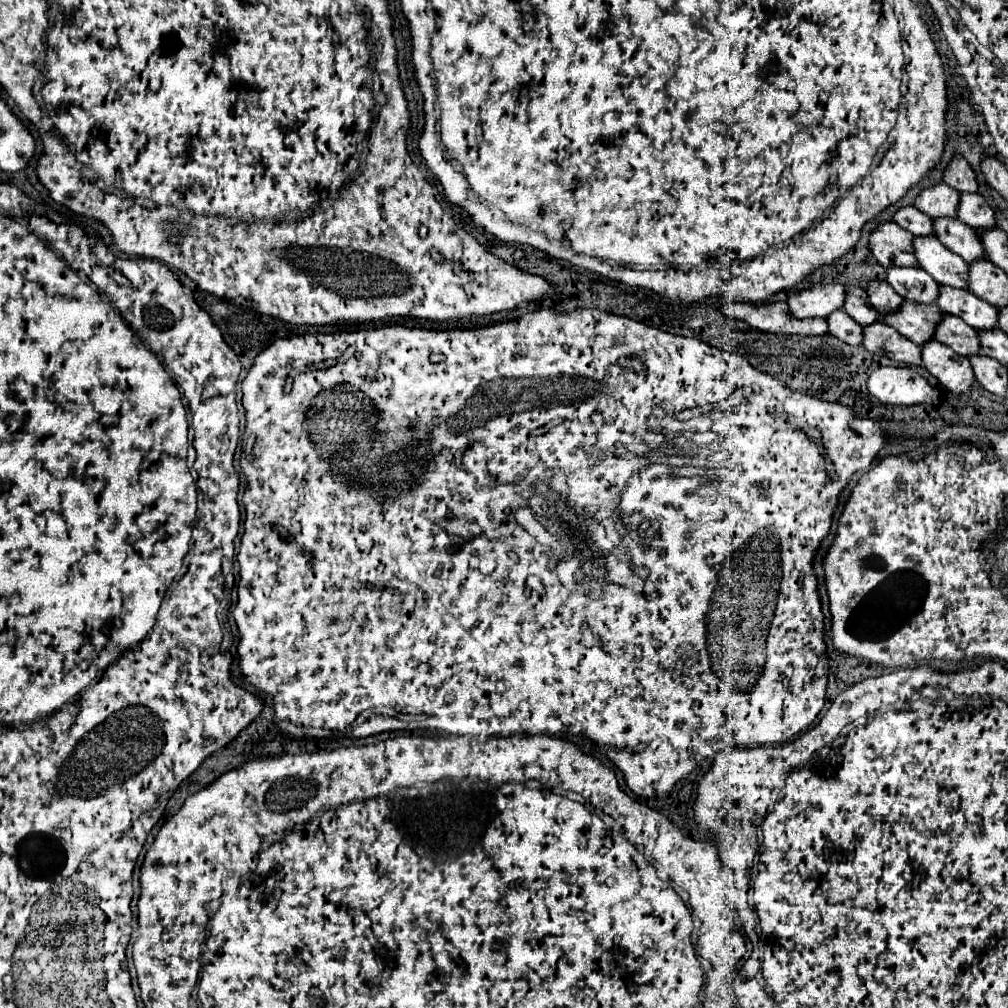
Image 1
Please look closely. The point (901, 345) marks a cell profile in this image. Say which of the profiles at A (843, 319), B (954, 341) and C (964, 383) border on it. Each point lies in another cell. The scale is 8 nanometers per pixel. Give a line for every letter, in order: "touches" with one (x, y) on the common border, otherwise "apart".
A: touches (862, 336)
B: apart
C: touches (921, 354)

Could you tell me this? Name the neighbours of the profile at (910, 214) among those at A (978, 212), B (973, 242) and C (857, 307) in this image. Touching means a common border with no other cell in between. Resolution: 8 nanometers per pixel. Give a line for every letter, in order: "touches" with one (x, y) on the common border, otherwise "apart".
A: apart
B: touches (933, 228)
C: apart

